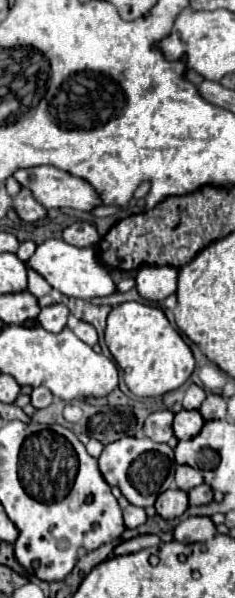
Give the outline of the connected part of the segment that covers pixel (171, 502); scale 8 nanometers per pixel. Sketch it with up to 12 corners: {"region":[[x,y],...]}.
{"region":[[166,490],[154,506],[158,516],[174,520],[188,508],[188,494]]}

